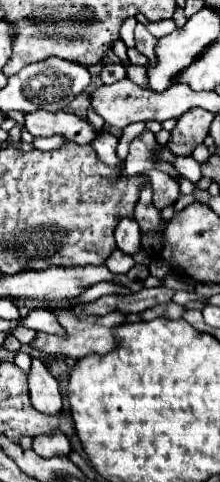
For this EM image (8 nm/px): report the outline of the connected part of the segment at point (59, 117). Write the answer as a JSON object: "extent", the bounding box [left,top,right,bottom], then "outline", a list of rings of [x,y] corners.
{"extent":[25,112,101,144],"outline":[[[31,112],[25,116],[25,128],[35,136],[53,136],[59,134],[77,144],[91,144],[101,130],[95,130],[85,118],[65,112]]]}

